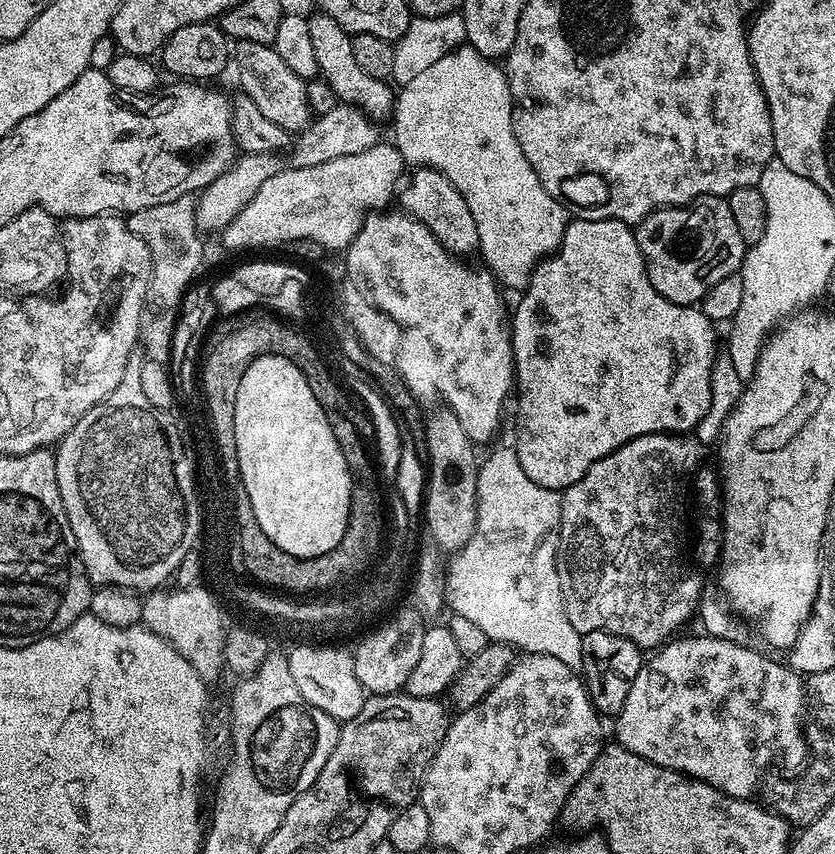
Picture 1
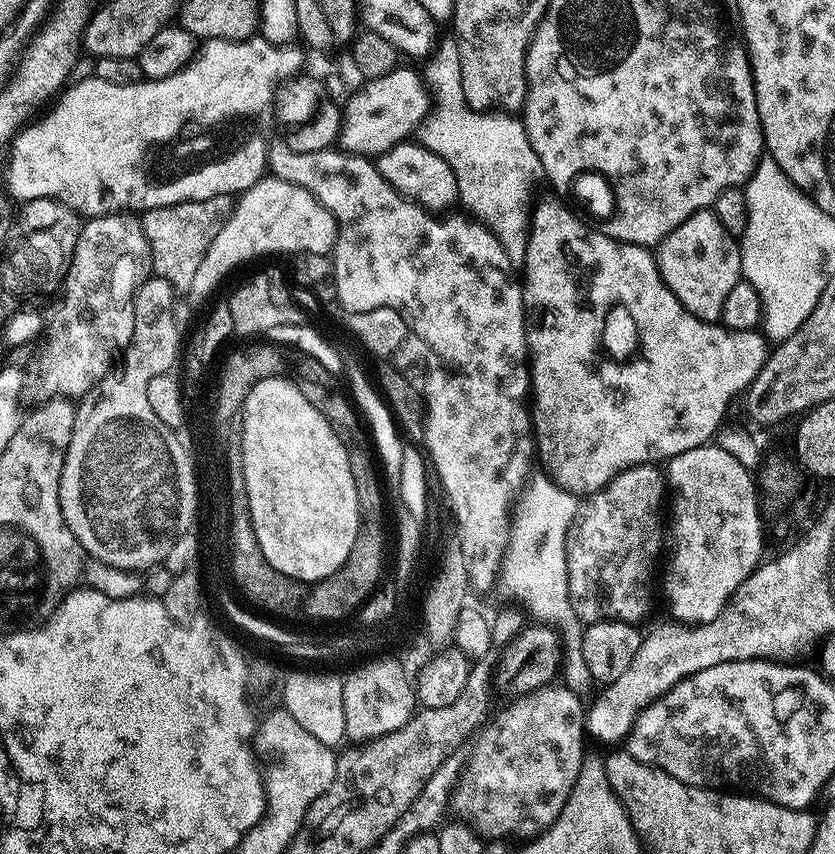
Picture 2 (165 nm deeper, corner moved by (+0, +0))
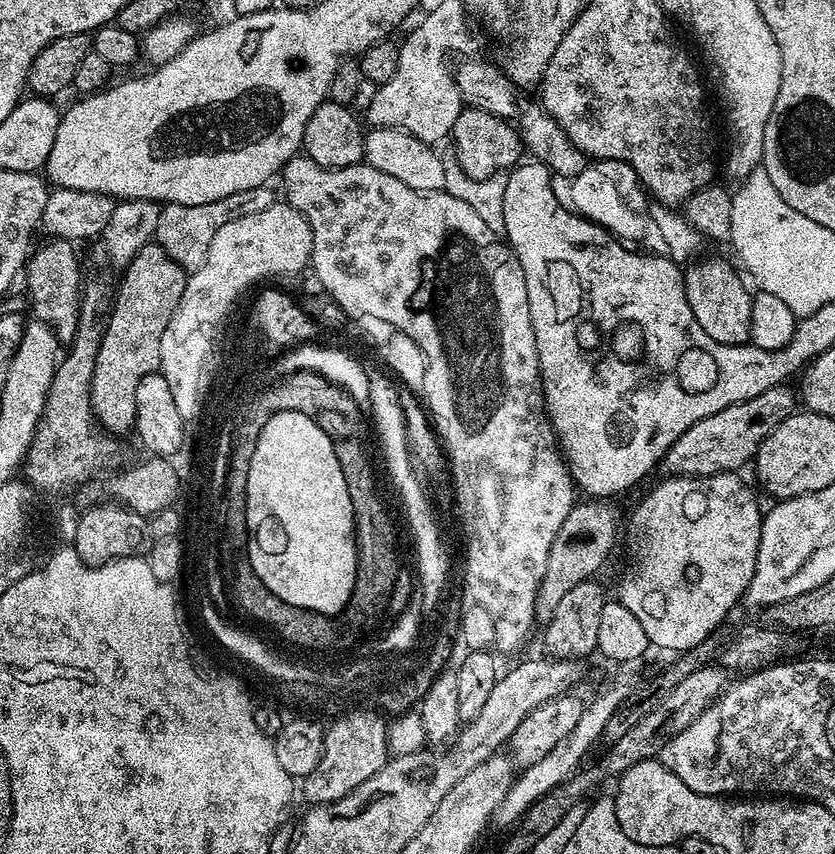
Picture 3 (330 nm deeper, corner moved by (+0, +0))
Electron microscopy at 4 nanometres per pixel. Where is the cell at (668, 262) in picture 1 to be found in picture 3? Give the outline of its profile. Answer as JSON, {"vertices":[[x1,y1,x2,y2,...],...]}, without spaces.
{"vertices":[[708,260,705,264,700,263,689,263,683,269,686,302,690,302,690,310,694,310,698,326,702,326,702,330,706,330,706,334,719,344,749,343,753,293,748,292,749,285,745,277,739,271,736,273,724,260]]}

